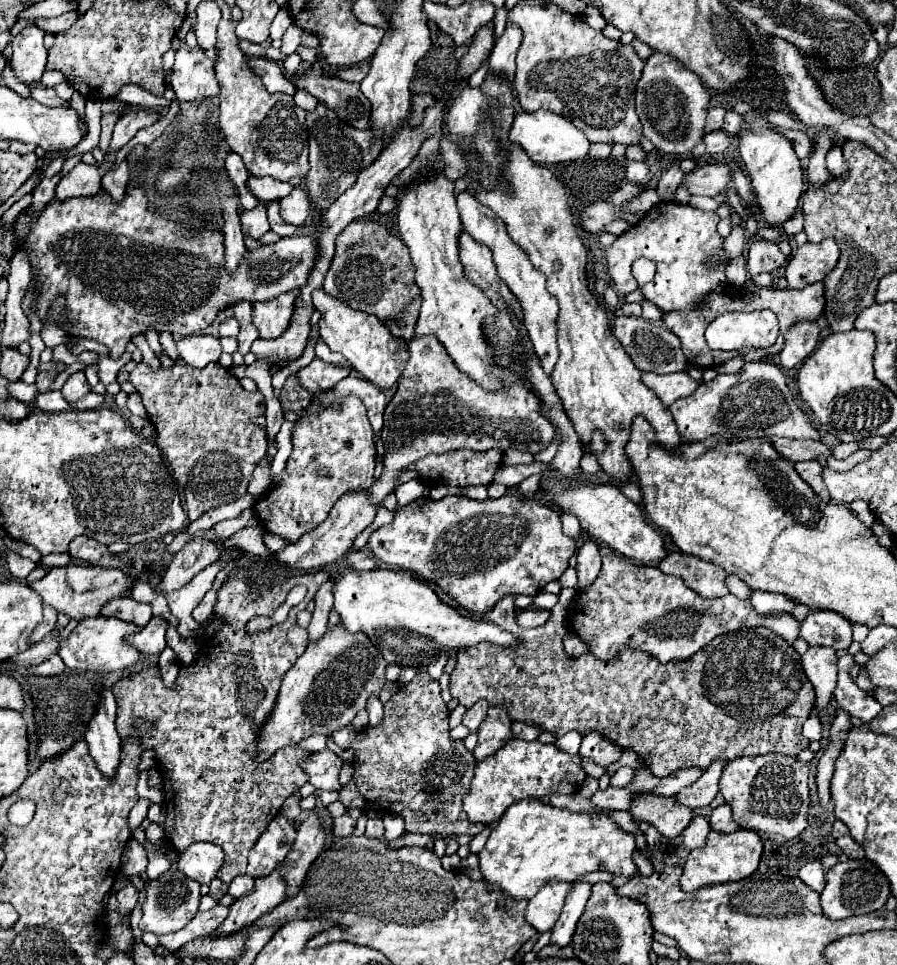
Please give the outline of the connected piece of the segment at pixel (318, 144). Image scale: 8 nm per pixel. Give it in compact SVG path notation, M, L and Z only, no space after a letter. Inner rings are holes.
M323 103L317 105L315 113L307 115L309 129L309 173L305 179L311 207L317 211L325 211L341 193L355 185L359 173L367 169L375 157L383 151L383 141L375 141L371 145L371 131L359 131L353 127L345 127L333 109L325 109Z

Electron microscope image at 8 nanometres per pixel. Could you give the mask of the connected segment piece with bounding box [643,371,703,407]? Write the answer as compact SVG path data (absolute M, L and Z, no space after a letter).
M687 371L671 373L671 375L657 375L657 373L645 373L643 383L657 393L657 397L663 401L663 405L671 405L677 399L689 397L703 381L695 381Z

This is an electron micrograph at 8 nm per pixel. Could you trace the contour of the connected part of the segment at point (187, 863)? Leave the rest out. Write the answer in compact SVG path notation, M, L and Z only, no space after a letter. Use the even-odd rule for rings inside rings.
M193 843L179 859L177 867L193 881L209 885L223 867L223 849L215 843Z

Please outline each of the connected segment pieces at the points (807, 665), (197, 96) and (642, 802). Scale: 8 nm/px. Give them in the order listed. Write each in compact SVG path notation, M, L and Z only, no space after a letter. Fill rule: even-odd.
M809 647L809 651L801 657L805 675L815 687L815 715L819 715L829 701L833 699L833 691L837 687L837 653L831 647Z
M185 45L175 55L171 87L179 101L201 101L219 95L213 61L201 49L189 51Z
M653 793L633 795L629 813L635 819L653 825L667 839L677 837L693 819L691 807L681 805L675 797L661 797Z

